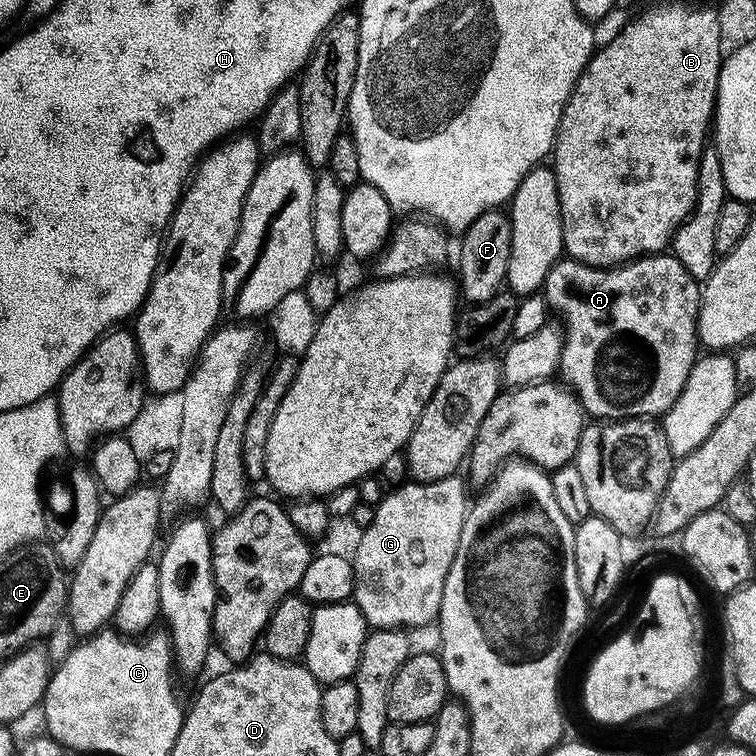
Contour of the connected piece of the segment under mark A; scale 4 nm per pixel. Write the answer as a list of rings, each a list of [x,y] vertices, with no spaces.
[[[645,254],[637,256],[635,260],[629,260],[619,266],[610,268],[596,268],[593,264],[584,264],[580,260],[562,258],[546,274],[542,289],[542,300],[549,304],[551,311],[556,312],[564,319],[562,321],[563,344],[561,346],[561,360],[558,372],[563,383],[567,384],[580,404],[584,407],[585,413],[597,421],[606,420],[627,420],[629,418],[660,418],[665,415],[675,400],[679,398],[681,390],[686,386],[687,376],[691,368],[695,366],[698,359],[697,320],[699,318],[701,285],[690,274],[686,274],[686,266],[678,262],[678,258],[671,254]]]

